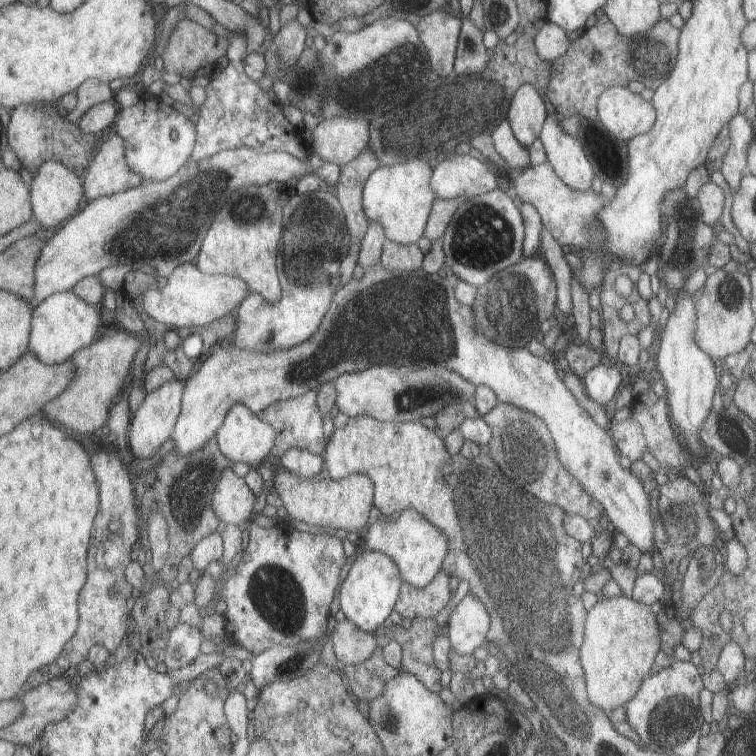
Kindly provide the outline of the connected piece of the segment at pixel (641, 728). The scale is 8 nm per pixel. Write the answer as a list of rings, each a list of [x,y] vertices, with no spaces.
[[[677,662],[669,668],[647,676],[637,694],[625,704],[629,726],[637,732],[643,746],[657,754],[671,754],[677,744],[687,742],[701,726],[699,718],[699,692],[703,690],[701,670],[691,662]]]

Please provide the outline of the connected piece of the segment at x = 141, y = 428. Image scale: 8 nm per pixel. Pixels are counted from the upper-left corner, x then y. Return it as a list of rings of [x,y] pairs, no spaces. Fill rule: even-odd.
[[[171,382],[167,386],[163,386],[161,390],[153,392],[145,404],[133,414],[131,418],[131,424],[129,424],[129,430],[127,430],[127,442],[131,446],[131,452],[137,460],[147,460],[147,458],[157,458],[159,460],[159,450],[161,446],[173,438],[175,434],[175,428],[181,420],[181,414],[183,414],[183,396],[185,396],[185,384],[187,382]]]

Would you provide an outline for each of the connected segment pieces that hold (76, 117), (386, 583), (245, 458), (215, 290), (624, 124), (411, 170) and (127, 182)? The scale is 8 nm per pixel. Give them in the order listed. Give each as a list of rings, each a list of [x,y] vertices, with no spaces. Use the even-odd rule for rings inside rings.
[[[87,80],[77,92],[79,92],[81,102],[79,102],[77,110],[67,112],[67,116],[65,116],[65,120],[67,120],[67,122],[73,122],[73,124],[77,124],[77,122],[83,118],[83,114],[85,114],[87,110],[91,110],[93,106],[115,100],[115,94],[117,94],[109,84],[105,84],[105,82],[101,82],[101,80]]]
[[[365,550],[357,554],[357,560],[353,562],[353,568],[347,576],[347,580],[341,586],[341,610],[359,630],[375,634],[379,626],[383,626],[383,620],[391,616],[391,612],[397,608],[397,600],[401,598],[403,580],[399,576],[397,564],[377,550]]]
[[[239,404],[229,412],[229,418],[217,432],[221,450],[233,462],[261,466],[273,448],[277,448],[277,428],[265,422],[253,408]]]
[[[193,264],[181,266],[171,278],[165,288],[149,290],[145,296],[145,308],[151,318],[157,318],[163,324],[169,324],[171,330],[183,330],[183,328],[197,328],[197,326],[209,326],[217,320],[223,320],[237,312],[245,300],[253,294],[253,288],[245,278],[239,276],[209,276],[201,268]]]
[[[613,86],[599,96],[597,116],[611,134],[625,142],[649,132],[657,120],[651,102],[641,94],[629,92],[625,86]]]
[[[413,158],[413,160],[391,164],[391,166],[381,166],[369,174],[361,192],[363,212],[369,218],[369,222],[375,220],[383,226],[387,240],[403,244],[403,246],[411,246],[423,238],[433,202],[437,200],[435,192],[429,188],[431,176],[433,176],[431,166],[423,158]]]
[[[115,134],[103,144],[101,152],[89,168],[89,174],[85,178],[87,198],[99,200],[105,196],[127,192],[131,188],[139,188],[141,184],[145,184],[145,176],[133,170],[129,162],[127,140]]]

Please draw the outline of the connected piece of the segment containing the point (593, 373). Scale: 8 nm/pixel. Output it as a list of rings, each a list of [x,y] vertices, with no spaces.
[[[597,364],[595,368],[591,368],[583,378],[583,386],[585,392],[589,396],[589,400],[593,400],[599,406],[605,406],[607,402],[613,400],[621,380],[625,374],[619,374],[619,370],[615,366],[605,366],[605,364]]]

